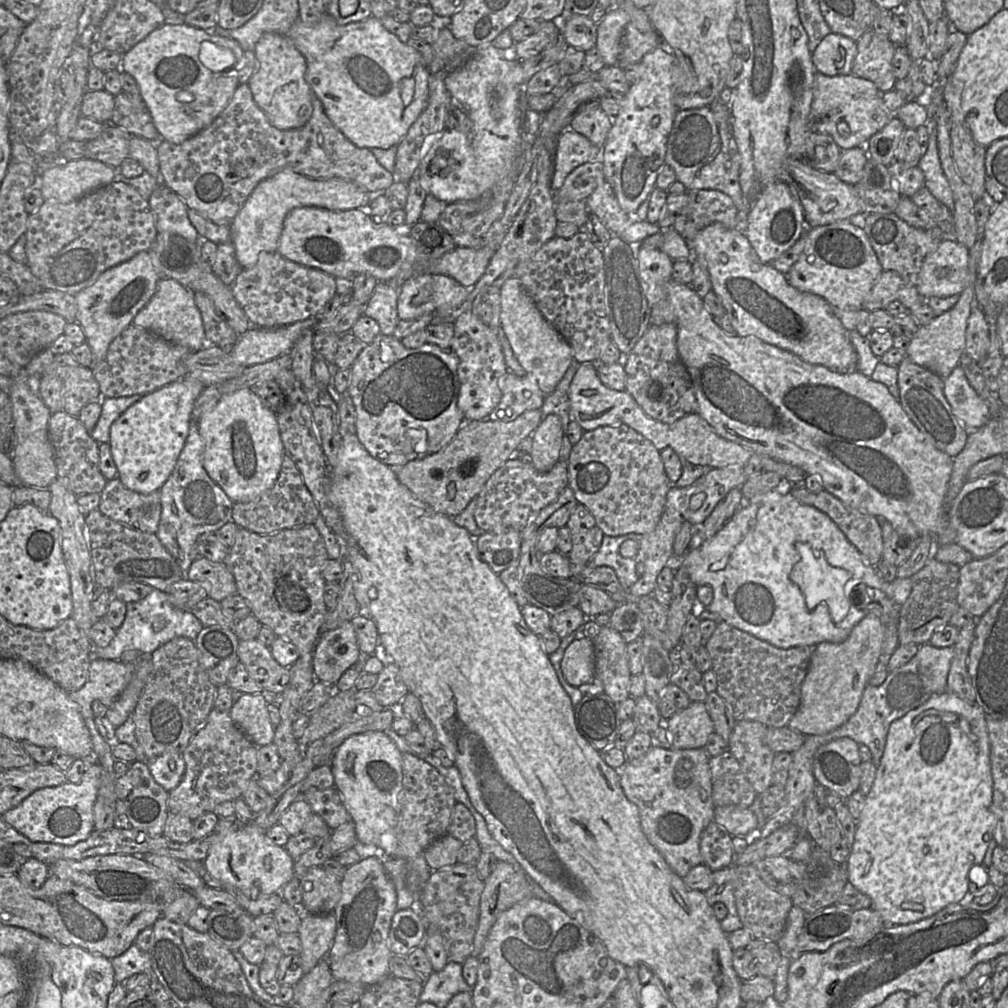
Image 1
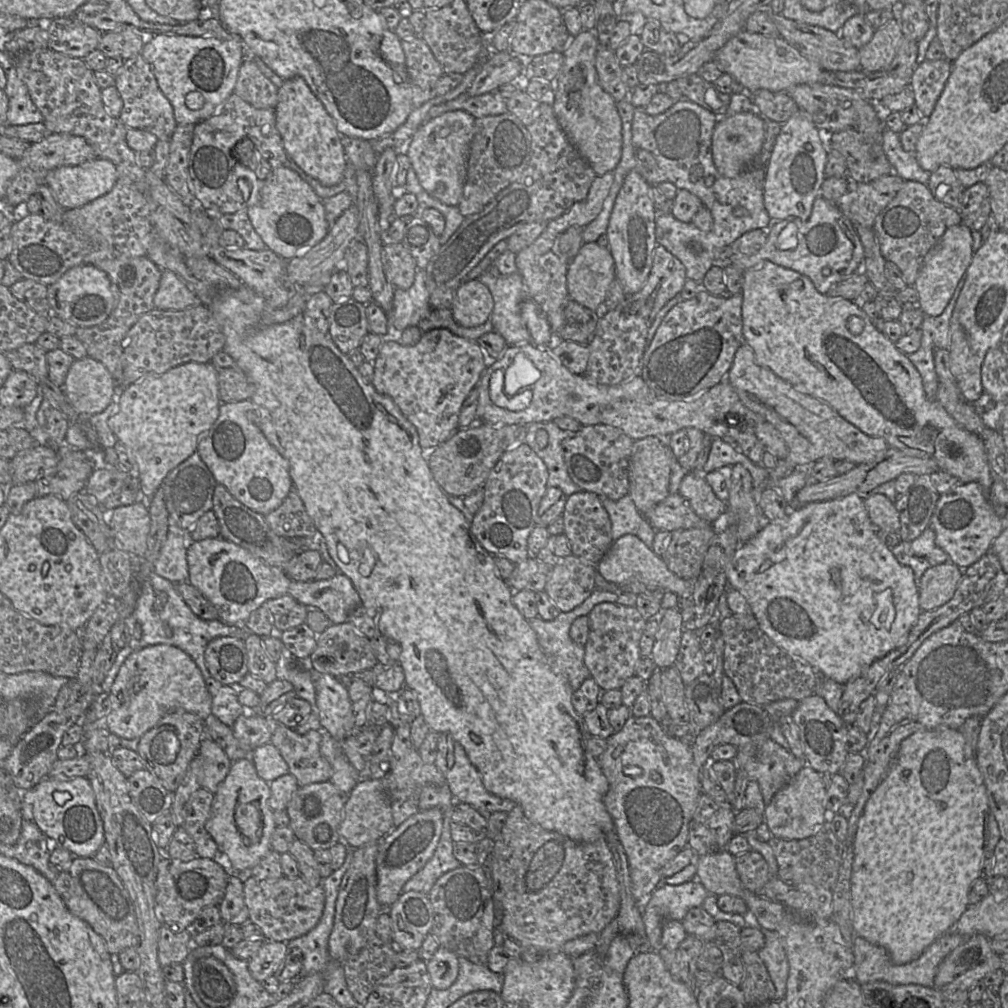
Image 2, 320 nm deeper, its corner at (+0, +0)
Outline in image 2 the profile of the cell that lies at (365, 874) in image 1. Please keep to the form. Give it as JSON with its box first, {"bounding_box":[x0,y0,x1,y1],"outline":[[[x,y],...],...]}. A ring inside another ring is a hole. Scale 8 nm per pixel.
{"bounding_box":[376,808,443,910],"outline":[[[439,808],[420,810],[401,825],[395,827],[379,841],[376,856],[377,900],[387,910],[402,894],[403,885],[433,856],[443,826],[443,813]]]}

